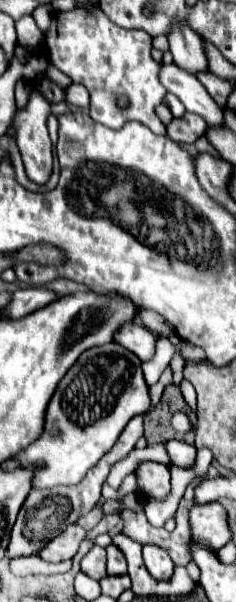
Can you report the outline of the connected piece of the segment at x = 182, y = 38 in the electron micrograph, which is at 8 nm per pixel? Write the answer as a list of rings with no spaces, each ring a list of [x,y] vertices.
[[[172,22],[172,30],[168,34],[168,42],[174,54],[174,62],[180,68],[188,68],[188,72],[208,72],[206,54],[202,48],[202,38],[186,24]]]

